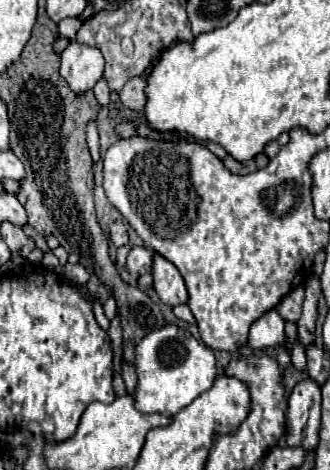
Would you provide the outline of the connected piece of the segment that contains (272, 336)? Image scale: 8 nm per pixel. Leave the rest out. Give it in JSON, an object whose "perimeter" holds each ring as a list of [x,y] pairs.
{"perimeter":[[[274,309],[266,311],[260,319],[256,319],[256,323],[250,325],[248,347],[252,349],[266,349],[272,345],[280,345],[282,339],[284,339],[284,321]]]}

